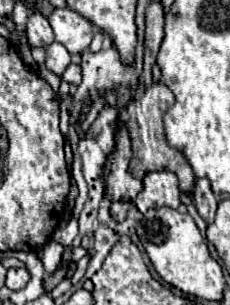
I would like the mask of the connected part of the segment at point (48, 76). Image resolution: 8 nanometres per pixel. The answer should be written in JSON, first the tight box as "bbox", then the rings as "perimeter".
{"bbox":[39,64,62,103],"perimeter":[[[45,64],[39,65],[39,74],[44,80],[46,80],[46,82],[48,82],[52,86],[56,94],[56,97],[58,98],[58,102],[60,103],[61,99],[58,94],[58,88],[60,86],[60,82],[62,81],[62,78],[57,76],[50,70],[48,70]]]}

